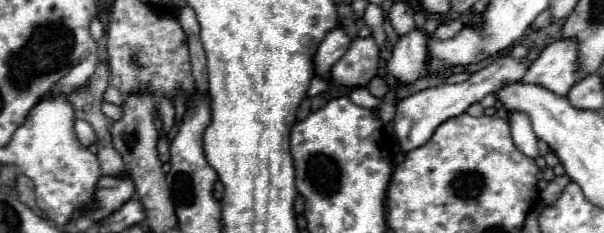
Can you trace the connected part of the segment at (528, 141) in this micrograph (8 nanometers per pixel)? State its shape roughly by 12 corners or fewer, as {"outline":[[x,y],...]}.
{"outline":[[513,112],[509,126],[515,146],[539,156],[537,136],[527,114]]}

